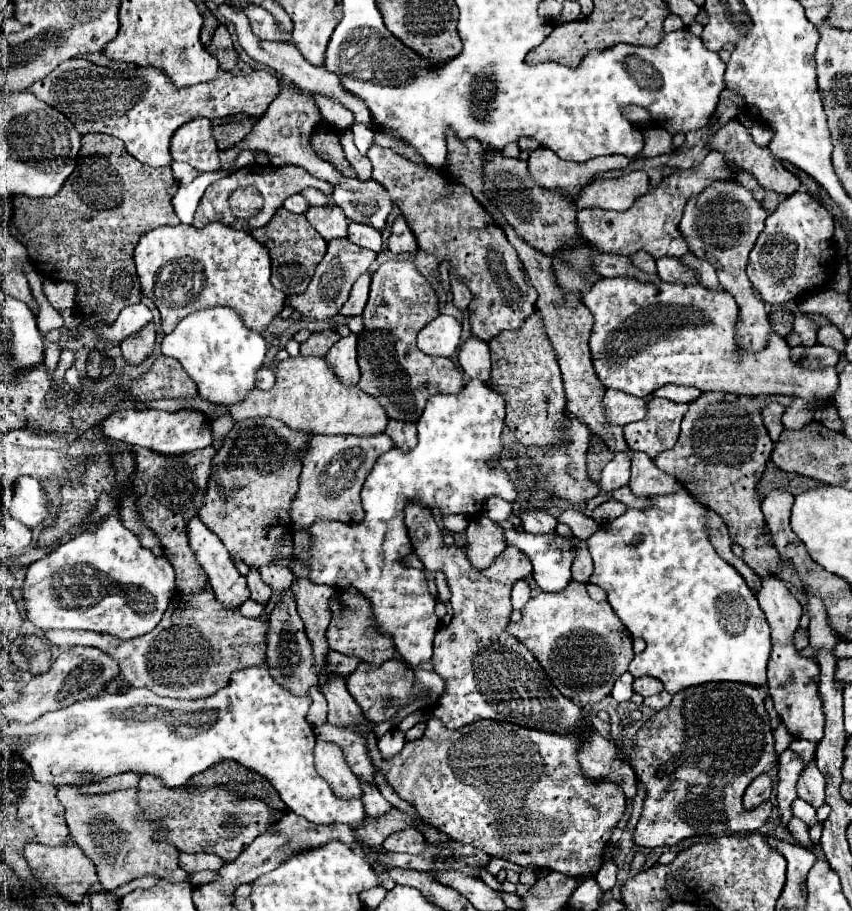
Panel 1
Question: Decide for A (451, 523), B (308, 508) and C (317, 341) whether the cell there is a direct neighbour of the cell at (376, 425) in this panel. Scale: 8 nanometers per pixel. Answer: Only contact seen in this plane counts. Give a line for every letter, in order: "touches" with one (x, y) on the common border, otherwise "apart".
A: apart
B: touches (347, 434)
C: touches (313, 354)

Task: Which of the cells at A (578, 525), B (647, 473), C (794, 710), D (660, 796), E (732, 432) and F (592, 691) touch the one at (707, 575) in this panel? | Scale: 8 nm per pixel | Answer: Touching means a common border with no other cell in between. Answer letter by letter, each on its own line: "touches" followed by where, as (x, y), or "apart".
A: touches (593, 532)
B: touches (666, 493)
C: touches (769, 635)
D: touches (719, 681)
E: touches (695, 498)
F: touches (619, 619)

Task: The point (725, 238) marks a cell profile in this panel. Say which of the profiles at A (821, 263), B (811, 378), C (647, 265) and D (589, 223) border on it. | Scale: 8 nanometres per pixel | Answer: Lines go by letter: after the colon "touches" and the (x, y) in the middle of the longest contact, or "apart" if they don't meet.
A: touches (748, 259)
B: touches (736, 327)
C: apart
D: touches (684, 209)

